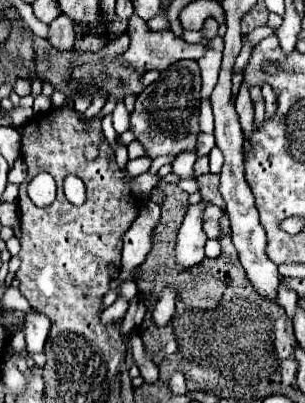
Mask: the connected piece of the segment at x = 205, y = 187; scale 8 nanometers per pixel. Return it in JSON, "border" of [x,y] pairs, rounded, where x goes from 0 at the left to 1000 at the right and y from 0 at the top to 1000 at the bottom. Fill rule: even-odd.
{"border":[[[718,432],[652,437],[646,452],[652,452],[652,476],[666,486],[666,501],[692,501],[692,506],[738,521],[738,501],[731,501],[731,491],[718,481]]]}

